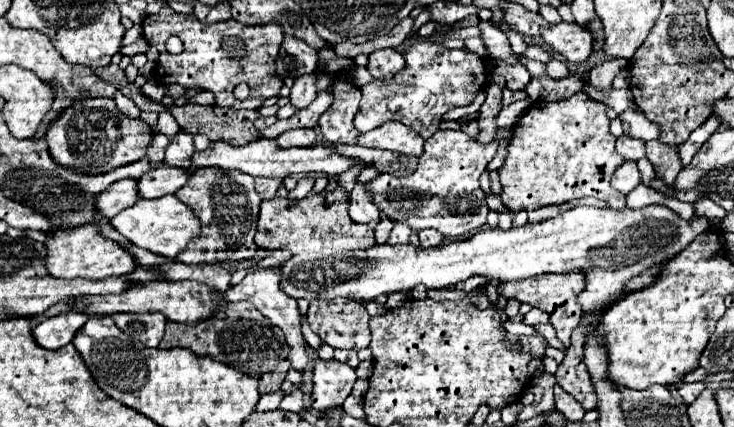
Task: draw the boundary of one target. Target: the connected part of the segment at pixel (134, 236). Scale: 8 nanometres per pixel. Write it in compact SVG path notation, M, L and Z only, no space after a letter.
M167 195L167 197L159 197L159 199L139 199L135 205L131 205L129 209L121 211L119 215L115 215L109 221L123 237L127 237L133 245L143 247L151 253L175 259L177 253L181 249L185 249L189 245L189 241L197 239L201 227L199 227L199 219L195 219L193 211L181 203L175 195Z

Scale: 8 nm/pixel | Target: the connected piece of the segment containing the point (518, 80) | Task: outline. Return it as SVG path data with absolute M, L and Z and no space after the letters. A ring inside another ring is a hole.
M491 59L491 73L501 73L501 75L505 77L507 87L509 87L509 89L513 89L513 91L523 89L523 87L531 81L529 71L527 71L521 63L509 65L509 63L505 63L505 61Z

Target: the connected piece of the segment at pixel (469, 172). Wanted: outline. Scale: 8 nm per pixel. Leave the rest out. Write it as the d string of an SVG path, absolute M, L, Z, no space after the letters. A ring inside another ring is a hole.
M531 99L515 101L497 117L497 131L493 143L479 145L475 139L463 131L435 131L431 139L425 141L425 153L419 159L419 167L409 177L393 177L383 173L369 181L365 187L371 191L373 203L393 221L411 223L419 229L437 229L445 237L463 237L487 223L489 207L485 203L485 193L479 187L479 177L487 163L495 157L498 149L498 133L503 127L513 127L531 107Z

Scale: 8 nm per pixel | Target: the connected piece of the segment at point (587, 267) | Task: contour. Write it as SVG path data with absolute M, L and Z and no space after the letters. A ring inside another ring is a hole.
M647 205L643 209L597 209L597 207L573 207L555 219L537 223L537 225L523 225L519 229L487 229L471 239L465 241L453 241L449 245L441 247L415 247L415 245L373 245L367 251L337 251L337 249L323 249L321 257L317 261L311 261L311 269L297 267L297 255L293 255L289 261L281 265L281 287L283 293L293 299L335 299L335 297L347 297L355 301L373 301L381 293L409 293L415 285L423 283L425 287L445 289L459 281L469 279L471 275L485 275L489 279L499 281L511 281L511 279L523 279L539 273L569 273L573 269L581 269L585 273L585 289L579 295L579 303L583 305L585 315L591 313L591 309L601 307L609 297L619 293L623 289L623 283L627 279L643 273L645 269L663 263L665 259L675 257L681 253L699 233L703 233L709 227L709 221L705 217L695 217L693 221L681 219L677 213L663 205Z

